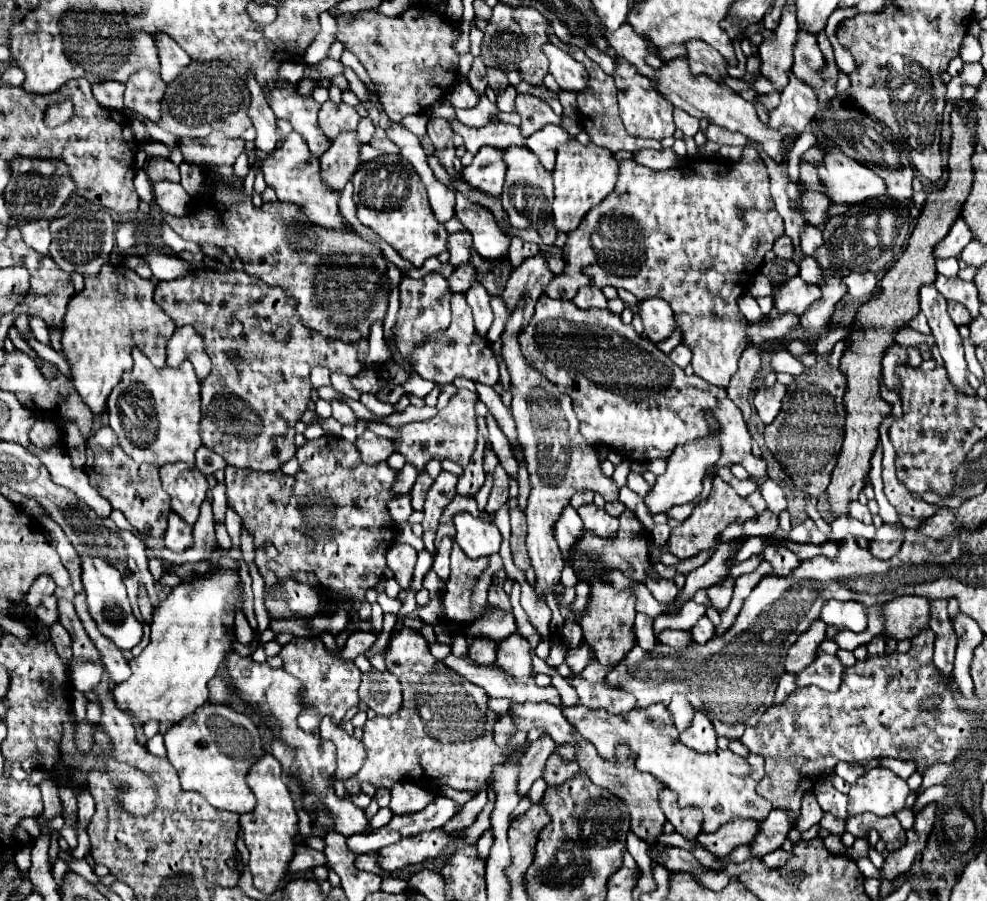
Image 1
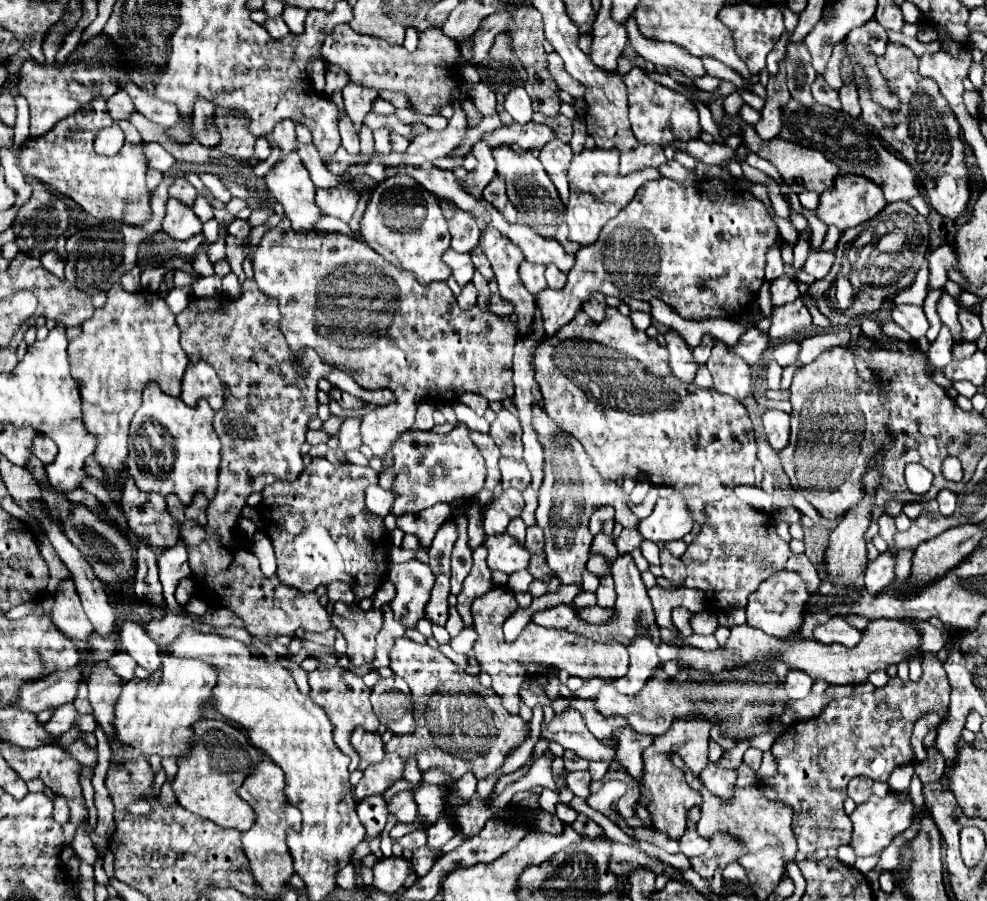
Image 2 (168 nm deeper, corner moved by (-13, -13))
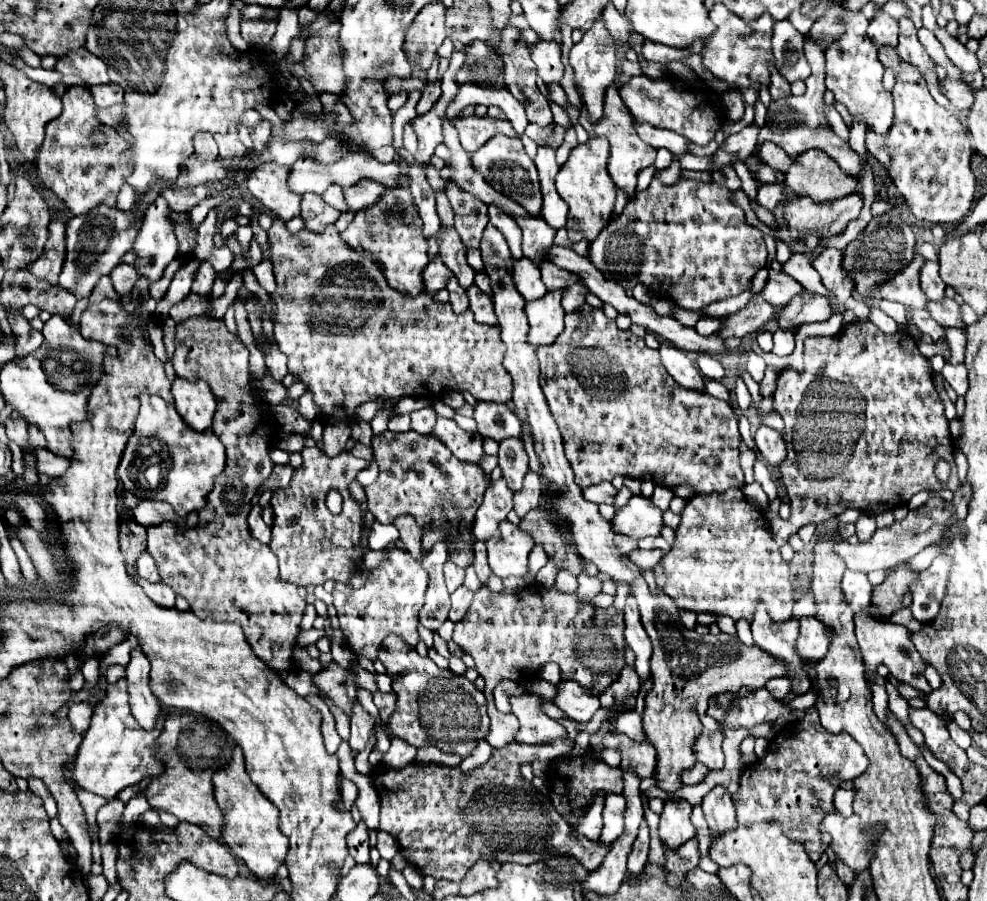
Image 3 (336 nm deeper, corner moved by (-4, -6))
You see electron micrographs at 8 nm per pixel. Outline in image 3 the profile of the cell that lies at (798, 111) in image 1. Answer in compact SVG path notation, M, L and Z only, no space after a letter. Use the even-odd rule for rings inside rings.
M789 21L775 23L773 31L775 67L781 73L781 77L787 79L789 83L807 79L807 75L811 73L803 55L803 43L805 37Z

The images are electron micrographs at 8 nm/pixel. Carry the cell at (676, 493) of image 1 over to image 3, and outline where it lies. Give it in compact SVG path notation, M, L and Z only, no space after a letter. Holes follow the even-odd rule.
M633 495L629 503L615 513L613 525L615 531L637 539L647 535L659 535L663 529L663 511L655 507L651 497Z

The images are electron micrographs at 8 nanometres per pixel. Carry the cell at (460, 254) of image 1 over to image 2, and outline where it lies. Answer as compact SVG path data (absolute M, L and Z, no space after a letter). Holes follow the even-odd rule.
M448 248L444 252L444 264L448 268L452 268L452 278L458 282L458 286L464 286L472 280L474 266L472 266L472 260L470 260L470 254L458 254L452 248Z

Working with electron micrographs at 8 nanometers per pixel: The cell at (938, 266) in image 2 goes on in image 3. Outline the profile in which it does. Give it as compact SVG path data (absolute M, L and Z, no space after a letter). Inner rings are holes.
M915 255L915 259L903 271L899 271L893 279L889 279L881 285L881 295L885 299L907 303L913 307L927 307L929 301L923 295L923 289L919 283L919 271L921 271L923 263L925 263L925 257Z

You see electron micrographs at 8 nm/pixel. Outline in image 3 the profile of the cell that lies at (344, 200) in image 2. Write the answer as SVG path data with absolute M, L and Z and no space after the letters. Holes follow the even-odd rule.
M305 193L301 199L301 217L307 221L309 231L323 231L329 223L335 223L339 215L341 211L327 205L323 197L315 193Z

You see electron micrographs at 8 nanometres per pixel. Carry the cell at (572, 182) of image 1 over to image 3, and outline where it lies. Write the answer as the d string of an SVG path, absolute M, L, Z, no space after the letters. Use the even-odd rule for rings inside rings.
M597 137L589 139L583 145L577 145L571 153L567 163L559 169L557 173L557 191L561 199L569 205L569 217L567 217L567 237L577 243L581 239L593 241L603 225L611 219L613 215L613 205L615 205L615 195L617 187L607 171L607 157L609 157L609 143L607 138ZM579 161L579 165L577 165Z

